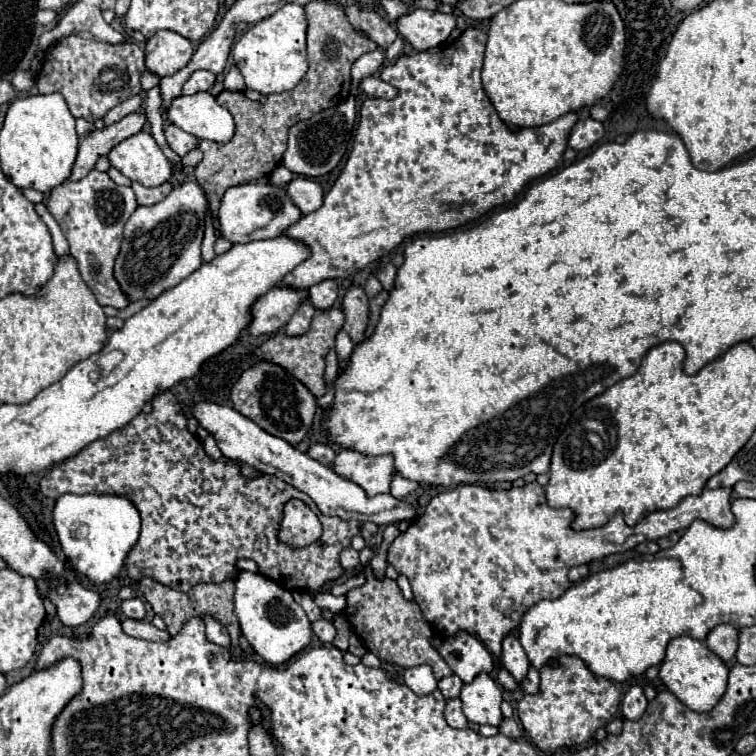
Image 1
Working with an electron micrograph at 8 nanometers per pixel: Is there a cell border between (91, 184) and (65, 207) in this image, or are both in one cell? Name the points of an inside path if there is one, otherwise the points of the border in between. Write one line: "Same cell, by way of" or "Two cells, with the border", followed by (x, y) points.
Same cell, by way of (62, 193)

